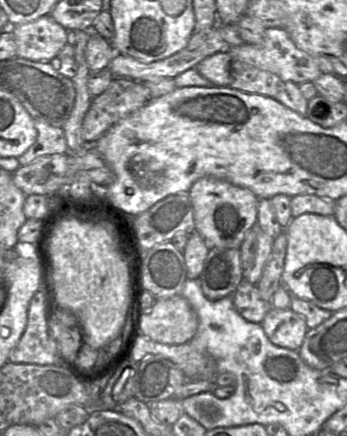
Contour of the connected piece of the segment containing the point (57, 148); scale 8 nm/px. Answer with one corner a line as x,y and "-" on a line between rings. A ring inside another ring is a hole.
34,119
37,138
17,159
20,165
32,163
39,157
51,154
64,154
68,151
63,128
54,127
39,119

